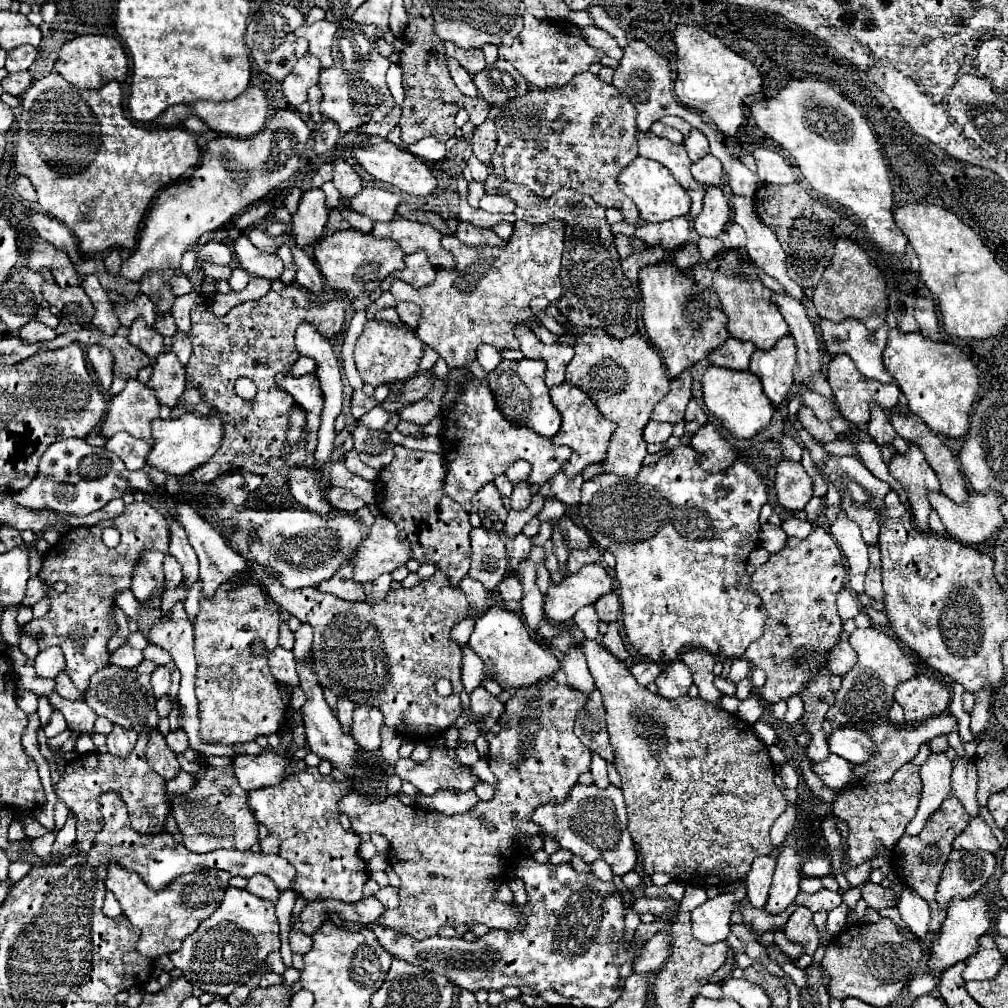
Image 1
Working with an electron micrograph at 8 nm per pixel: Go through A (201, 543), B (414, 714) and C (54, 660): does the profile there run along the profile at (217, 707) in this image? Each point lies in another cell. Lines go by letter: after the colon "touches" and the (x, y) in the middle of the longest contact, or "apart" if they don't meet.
A: touches (216, 590)
B: touches (248, 580)
C: apart

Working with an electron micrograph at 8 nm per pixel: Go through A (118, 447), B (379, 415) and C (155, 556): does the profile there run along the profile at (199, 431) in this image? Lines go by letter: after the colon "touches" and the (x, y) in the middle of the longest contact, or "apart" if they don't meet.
A: touches (147, 455)
B: apart
C: apart

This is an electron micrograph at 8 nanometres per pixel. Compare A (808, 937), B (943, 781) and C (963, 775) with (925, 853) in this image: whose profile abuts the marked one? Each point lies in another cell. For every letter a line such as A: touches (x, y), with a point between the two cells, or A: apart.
A: apart
B: touches (928, 818)
C: touches (962, 804)

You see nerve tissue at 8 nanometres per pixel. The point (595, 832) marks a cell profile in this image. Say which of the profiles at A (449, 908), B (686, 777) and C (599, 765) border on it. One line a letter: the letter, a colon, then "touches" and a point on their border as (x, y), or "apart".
A: touches (549, 802)
B: touches (627, 820)
C: touches (601, 787)

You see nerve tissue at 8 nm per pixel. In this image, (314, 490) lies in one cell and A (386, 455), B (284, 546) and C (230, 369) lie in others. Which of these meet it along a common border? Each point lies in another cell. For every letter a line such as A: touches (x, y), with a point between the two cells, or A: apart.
A: apart
B: touches (315, 512)
C: touches (297, 466)

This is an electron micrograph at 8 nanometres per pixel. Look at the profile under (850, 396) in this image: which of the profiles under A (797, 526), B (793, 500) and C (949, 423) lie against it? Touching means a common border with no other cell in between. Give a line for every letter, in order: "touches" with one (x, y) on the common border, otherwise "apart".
A: apart
B: apart
C: touches (898, 387)

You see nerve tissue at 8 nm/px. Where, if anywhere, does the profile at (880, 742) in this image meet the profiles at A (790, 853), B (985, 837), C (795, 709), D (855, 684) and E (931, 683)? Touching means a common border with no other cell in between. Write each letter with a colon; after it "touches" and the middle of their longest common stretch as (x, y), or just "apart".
A: apart
B: apart
C: apart
D: touches (876, 724)
E: touches (925, 720)

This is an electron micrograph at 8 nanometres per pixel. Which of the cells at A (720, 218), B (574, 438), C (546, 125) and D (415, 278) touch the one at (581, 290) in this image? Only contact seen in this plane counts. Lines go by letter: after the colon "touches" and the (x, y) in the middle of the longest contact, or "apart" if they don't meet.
A: apart
B: apart
C: touches (552, 194)
D: apart

